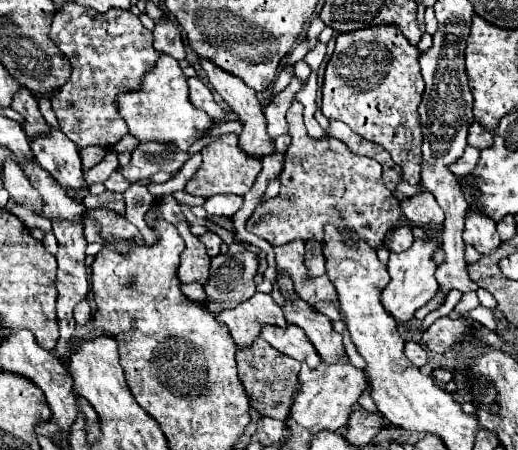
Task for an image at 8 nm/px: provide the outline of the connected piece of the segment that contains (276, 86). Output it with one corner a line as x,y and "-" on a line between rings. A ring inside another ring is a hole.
285,63
283,65
283,69
281,69
281,73
277,75
277,79
275,79
275,83
273,83
273,95
275,93
279,93
281,89
285,89
287,85
289,85
289,81
293,79
293,65
289,65
289,63

